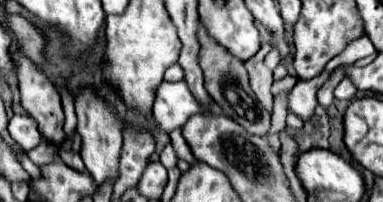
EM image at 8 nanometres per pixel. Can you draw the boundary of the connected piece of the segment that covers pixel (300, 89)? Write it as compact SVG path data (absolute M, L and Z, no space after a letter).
M322 73L320 77L314 77L310 81L298 81L294 85L294 89L290 91L288 99L290 99L290 111L294 115L298 115L302 121L308 121L314 115L314 109L318 107L316 101L316 93L322 87L322 83L328 79L330 73Z

